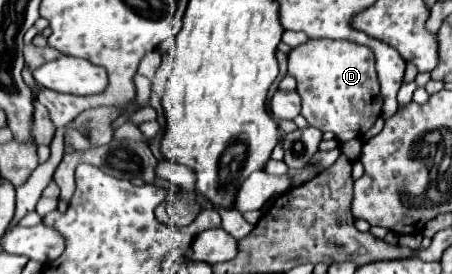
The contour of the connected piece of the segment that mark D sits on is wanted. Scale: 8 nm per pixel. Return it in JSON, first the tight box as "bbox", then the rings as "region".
{"bbox":[289,39,383,141],"region":[[[311,39],[289,53],[289,73],[297,79],[303,107],[301,115],[311,127],[335,133],[337,141],[361,137],[373,127],[383,109],[375,55],[369,47],[351,41]]]}

